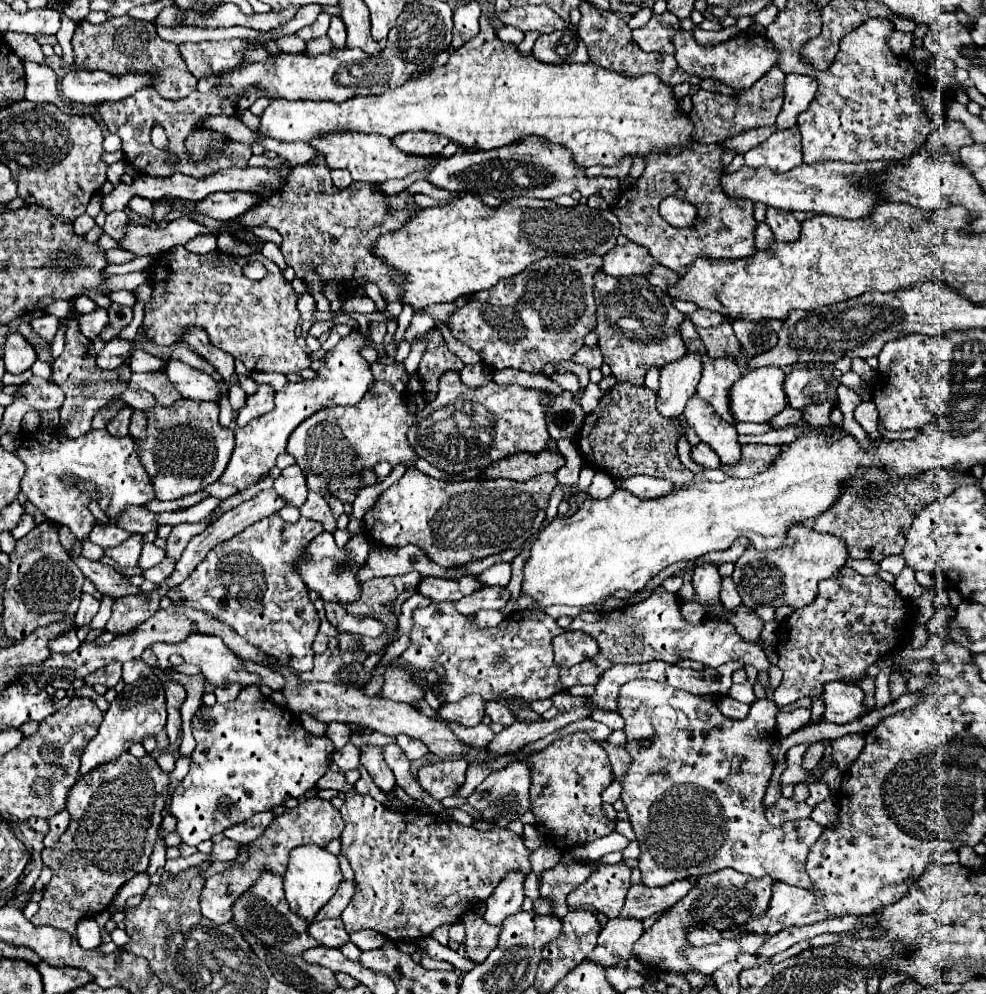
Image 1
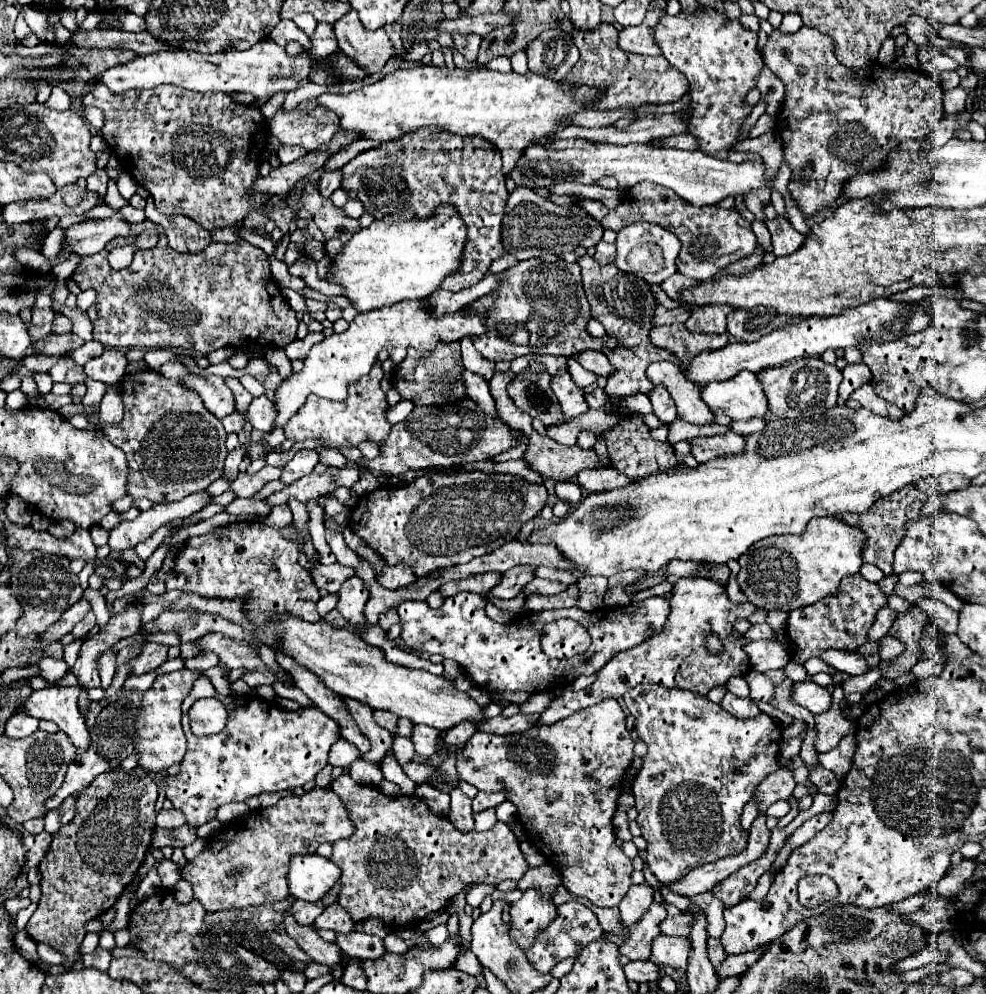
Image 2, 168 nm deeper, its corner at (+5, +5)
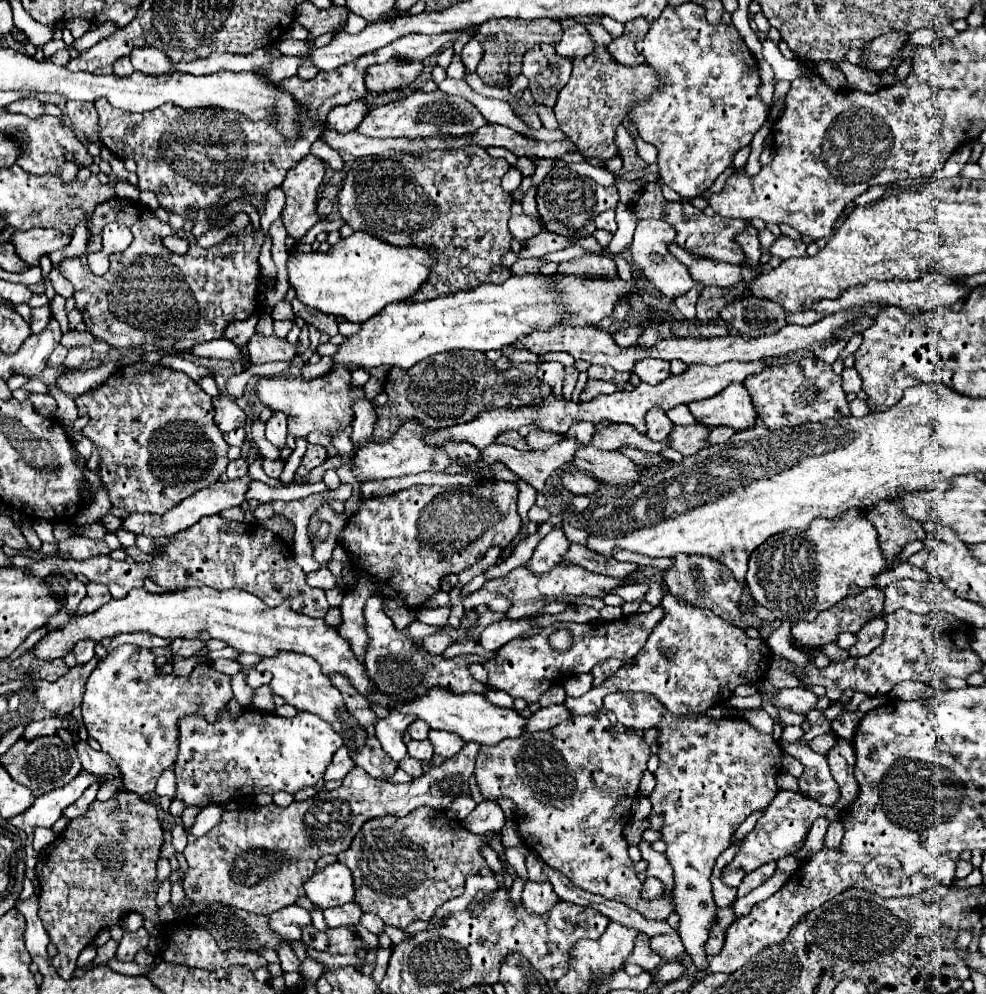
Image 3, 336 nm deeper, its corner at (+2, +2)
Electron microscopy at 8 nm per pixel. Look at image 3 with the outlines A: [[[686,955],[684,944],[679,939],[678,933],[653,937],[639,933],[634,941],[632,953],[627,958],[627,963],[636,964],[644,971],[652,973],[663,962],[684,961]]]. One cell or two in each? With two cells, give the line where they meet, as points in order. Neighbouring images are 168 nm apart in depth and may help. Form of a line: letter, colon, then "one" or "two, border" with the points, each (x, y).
A: two, border (651, 937), (649, 939), (649, 946), (663, 961)

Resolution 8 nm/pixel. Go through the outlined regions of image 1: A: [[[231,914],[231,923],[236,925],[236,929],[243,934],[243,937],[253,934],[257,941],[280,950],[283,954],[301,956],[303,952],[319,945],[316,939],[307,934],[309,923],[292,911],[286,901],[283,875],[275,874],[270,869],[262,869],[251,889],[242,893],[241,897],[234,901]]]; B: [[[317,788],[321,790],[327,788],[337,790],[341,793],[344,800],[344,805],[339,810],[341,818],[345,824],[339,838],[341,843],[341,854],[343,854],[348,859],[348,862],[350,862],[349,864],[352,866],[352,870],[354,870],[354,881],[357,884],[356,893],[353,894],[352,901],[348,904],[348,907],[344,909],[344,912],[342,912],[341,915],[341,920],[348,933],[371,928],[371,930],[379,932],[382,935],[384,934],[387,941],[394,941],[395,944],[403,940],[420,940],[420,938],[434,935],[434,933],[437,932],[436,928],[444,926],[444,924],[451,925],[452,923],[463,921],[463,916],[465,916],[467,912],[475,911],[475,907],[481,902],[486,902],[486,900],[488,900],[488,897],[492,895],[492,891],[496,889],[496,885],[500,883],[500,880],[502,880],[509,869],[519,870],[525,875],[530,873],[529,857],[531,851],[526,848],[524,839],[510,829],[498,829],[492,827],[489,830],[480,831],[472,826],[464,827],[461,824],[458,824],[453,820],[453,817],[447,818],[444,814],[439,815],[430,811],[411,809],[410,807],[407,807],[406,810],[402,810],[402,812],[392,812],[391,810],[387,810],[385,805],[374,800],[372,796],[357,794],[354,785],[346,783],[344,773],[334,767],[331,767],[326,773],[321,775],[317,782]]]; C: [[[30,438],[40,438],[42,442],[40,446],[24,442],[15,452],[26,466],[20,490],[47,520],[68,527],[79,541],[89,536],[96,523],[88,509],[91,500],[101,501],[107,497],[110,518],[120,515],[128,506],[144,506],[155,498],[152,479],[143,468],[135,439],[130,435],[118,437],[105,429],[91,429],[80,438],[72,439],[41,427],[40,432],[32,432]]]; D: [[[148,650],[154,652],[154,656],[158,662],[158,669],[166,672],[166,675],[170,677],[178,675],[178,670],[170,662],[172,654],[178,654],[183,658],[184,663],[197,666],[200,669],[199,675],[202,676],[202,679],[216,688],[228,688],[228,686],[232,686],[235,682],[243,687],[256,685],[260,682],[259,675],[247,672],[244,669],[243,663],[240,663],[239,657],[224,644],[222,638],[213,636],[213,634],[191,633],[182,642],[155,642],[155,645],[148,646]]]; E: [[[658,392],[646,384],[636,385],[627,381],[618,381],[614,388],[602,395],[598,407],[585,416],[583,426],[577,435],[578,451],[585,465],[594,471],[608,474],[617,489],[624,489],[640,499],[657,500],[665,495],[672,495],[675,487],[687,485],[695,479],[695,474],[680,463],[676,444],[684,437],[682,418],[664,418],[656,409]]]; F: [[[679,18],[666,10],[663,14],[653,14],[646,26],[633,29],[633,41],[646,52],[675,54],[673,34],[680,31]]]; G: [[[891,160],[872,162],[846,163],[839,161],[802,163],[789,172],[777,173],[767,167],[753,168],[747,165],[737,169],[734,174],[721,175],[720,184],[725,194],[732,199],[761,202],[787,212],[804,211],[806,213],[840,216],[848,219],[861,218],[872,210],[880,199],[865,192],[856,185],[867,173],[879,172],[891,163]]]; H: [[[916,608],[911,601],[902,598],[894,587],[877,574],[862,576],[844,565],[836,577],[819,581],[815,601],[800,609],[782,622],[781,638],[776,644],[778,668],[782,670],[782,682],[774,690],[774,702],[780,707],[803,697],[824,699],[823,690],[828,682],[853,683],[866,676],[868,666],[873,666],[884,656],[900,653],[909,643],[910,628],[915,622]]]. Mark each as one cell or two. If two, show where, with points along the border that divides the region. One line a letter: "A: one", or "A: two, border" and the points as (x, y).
A: one
B: one
C: one
D: one
E: two, border (615, 481), (621, 482), (632, 475), (643, 474), (669, 479), (675, 486)
F: one
G: one
H: one

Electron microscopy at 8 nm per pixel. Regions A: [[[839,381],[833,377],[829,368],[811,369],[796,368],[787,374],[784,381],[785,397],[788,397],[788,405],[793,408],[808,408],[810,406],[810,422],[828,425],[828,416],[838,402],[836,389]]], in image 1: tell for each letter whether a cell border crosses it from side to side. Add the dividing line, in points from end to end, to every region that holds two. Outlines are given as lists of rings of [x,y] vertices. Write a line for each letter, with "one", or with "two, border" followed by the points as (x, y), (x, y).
A: one

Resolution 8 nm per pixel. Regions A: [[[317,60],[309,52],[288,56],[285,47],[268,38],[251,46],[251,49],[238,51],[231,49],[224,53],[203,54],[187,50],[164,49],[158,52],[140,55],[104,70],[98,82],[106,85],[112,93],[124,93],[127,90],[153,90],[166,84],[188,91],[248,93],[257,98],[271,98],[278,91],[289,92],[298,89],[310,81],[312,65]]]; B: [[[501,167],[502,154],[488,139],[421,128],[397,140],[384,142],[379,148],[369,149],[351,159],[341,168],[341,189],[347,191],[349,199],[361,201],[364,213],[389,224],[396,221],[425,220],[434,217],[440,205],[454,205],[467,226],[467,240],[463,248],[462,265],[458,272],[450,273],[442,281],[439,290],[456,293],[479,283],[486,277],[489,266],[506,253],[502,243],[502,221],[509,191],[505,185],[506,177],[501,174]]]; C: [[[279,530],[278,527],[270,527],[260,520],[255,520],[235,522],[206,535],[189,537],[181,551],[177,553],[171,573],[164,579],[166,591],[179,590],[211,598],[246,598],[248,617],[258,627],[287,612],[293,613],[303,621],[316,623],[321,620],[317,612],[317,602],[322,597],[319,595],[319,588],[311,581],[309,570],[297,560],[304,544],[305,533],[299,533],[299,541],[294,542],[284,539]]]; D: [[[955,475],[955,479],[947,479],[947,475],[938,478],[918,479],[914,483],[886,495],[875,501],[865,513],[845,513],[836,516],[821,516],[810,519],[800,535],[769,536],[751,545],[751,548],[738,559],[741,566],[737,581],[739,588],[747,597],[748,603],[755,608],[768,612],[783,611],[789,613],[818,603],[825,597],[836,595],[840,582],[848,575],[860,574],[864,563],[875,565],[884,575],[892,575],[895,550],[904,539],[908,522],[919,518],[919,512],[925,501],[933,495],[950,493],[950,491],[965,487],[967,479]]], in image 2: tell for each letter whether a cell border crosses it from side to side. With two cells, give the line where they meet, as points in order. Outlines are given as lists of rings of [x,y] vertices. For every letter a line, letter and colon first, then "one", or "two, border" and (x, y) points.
A: one
B: one
C: one
D: two, border (836, 516), (848, 524), (856, 525), (864, 532), (864, 562)

